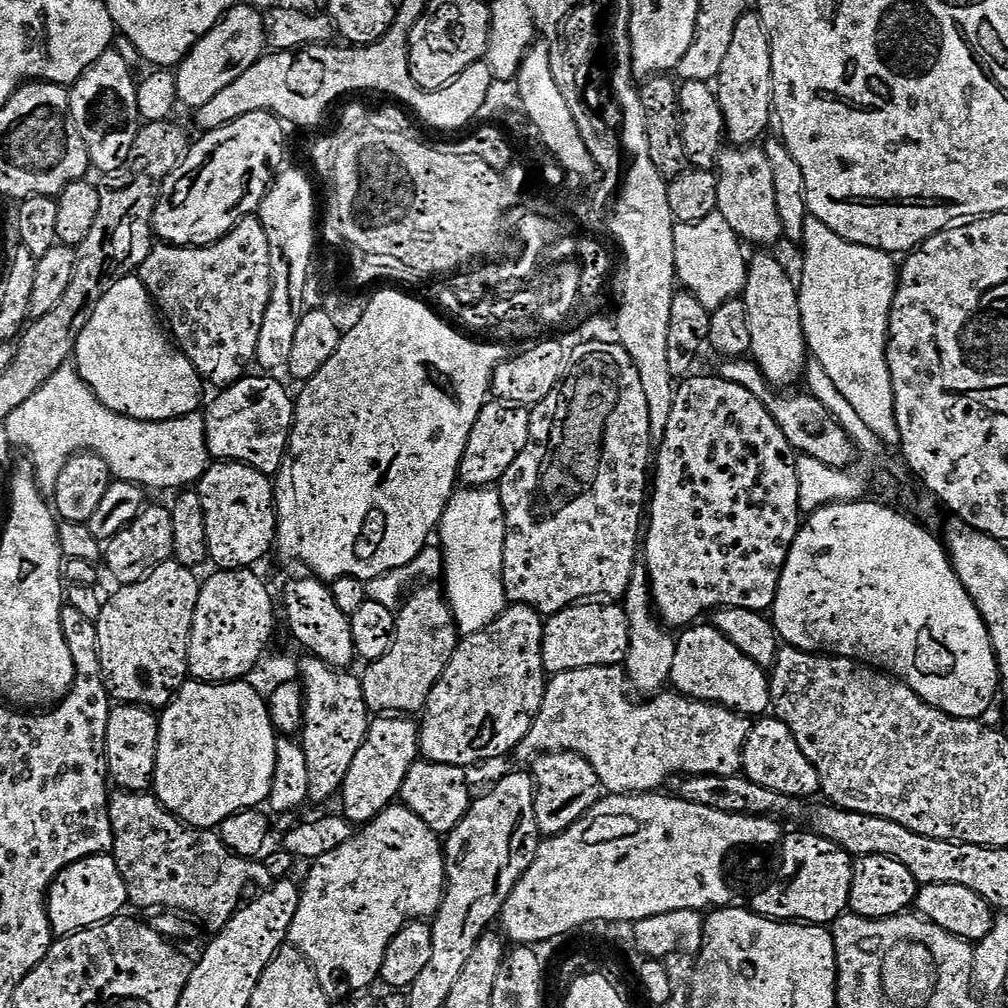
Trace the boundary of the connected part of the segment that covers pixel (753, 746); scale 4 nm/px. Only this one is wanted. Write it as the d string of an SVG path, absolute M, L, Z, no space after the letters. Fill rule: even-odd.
M760 718L753 723L752 730L744 747L743 775L748 776L758 786L766 786L766 790L774 790L783 796L805 798L821 791L820 775L816 767L802 754L796 741L796 735L778 718Z

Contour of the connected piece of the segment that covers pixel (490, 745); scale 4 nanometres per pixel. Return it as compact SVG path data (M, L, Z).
M525 604L505 607L504 613L486 630L464 636L459 641L434 690L430 690L428 704L422 709L424 720L420 726L420 756L430 762L446 766L471 769L483 760L496 760L499 756L512 756L516 747L530 734L534 718L542 706L548 680L544 671L542 644L546 620L536 609Z

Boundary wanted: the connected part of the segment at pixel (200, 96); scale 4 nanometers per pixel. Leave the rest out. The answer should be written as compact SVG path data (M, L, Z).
M237 3L225 14L201 40L192 47L183 62L175 69L178 82L178 101L189 110L206 106L214 94L230 86L238 74L246 74L254 62L266 52L265 17L259 11L250 10L247 3Z

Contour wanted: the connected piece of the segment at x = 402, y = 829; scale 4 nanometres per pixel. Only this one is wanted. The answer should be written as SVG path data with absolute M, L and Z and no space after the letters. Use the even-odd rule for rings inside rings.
M402 802L389 804L370 823L363 825L344 845L330 851L324 857L318 858L309 868L312 869L308 872L308 881L303 881L298 914L294 914L294 922L288 931L288 940L291 947L298 949L312 963L312 969L316 971L316 977L322 986L322 990L327 994L329 1000L333 1002L339 1002L351 997L353 994L363 993L368 990L364 988L370 987L374 982L377 983L380 980L384 955L390 946L390 942L398 934L398 930L402 930L407 924L411 924L413 920L424 920L435 916L440 908L440 903L444 901L446 881L444 879L444 850L441 837L434 830L430 830L430 826L418 814L411 812Z

